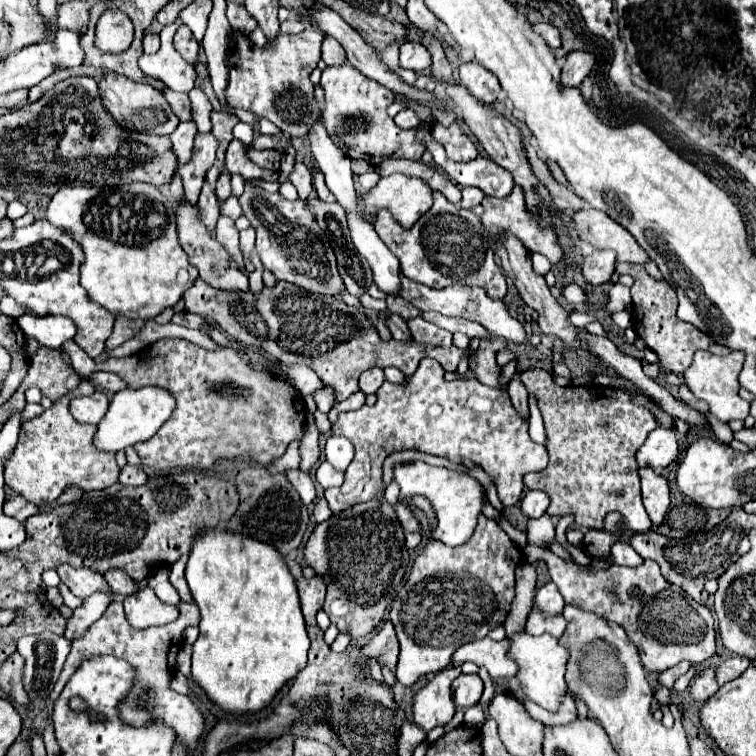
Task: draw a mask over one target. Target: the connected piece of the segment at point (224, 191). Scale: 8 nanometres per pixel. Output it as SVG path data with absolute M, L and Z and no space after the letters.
M222 168L218 180L216 180L216 196L220 202L224 202L230 196L232 188L230 188L230 174L226 168Z

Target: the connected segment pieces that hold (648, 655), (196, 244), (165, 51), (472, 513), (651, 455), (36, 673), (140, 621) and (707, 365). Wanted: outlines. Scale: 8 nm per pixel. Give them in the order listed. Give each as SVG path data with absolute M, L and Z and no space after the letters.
M528 544L524 548L528 562L536 558L546 560L552 582L558 586L560 594L570 604L580 604L584 610L592 610L602 618L608 618L620 624L632 644L638 648L642 664L650 672L664 672L670 666L676 666L680 660L688 660L692 664L702 664L716 650L714 642L714 620L710 610L704 604L694 602L688 594L684 594L676 584L670 584L662 574L656 562L646 560L642 566L628 568L616 566L610 568L590 568L584 570L580 566L572 566L566 560L558 558L550 550Z
M186 198L174 208L176 210L176 226L178 226L178 240L184 248L184 252L190 256L190 262L198 268L200 278L204 282L208 282L210 286L214 286L216 290L226 290L226 292L244 292L248 290L248 278L244 276L244 272L238 270L236 262L230 258L230 254L224 250L224 246L220 246L216 242L216 236L208 232L208 228L202 222L200 216L200 208L198 204L190 204Z
M178 18L176 24L165 26L160 32L161 47L156 54L152 56L140 56L138 58L138 66L144 74L160 78L168 88L176 90L176 92L190 92L194 88L194 76L196 70L192 68L192 64L188 64L174 48L172 38L175 32L182 25L182 21Z
M410 462L394 466L394 480L400 486L396 514L406 532L420 532L424 538L442 540L446 546L462 546L468 542L486 504L486 490L476 478L426 462Z
M658 426L652 430L636 454L638 466L650 466L654 470L666 468L678 456L678 432L674 428Z
M40 632L18 640L18 652L26 660L22 682L32 704L48 698L58 672L66 662L68 650L70 640L52 632Z
M152 588L138 590L132 596L124 598L126 618L134 628L150 628L150 626L164 626L178 618L178 606L170 606L156 598Z
M698 350L694 354L694 362L686 370L684 384L690 388L690 392L696 398L708 402L710 414L714 414L720 422L744 420L748 416L750 402L746 402L744 398L740 398L740 394L738 394L738 388L740 388L738 374L742 370L742 364L744 364L744 352L738 352L738 350L730 352L726 356L714 356L710 352L706 352L706 350Z

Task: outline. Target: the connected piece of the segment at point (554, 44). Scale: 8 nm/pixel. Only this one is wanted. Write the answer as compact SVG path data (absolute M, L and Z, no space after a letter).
M534 24L534 30L540 32L544 36L544 40L548 42L550 48L560 48L562 46L562 38L560 38L560 30L552 24Z

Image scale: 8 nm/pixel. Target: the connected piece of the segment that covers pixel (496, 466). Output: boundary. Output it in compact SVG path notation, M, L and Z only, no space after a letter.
M434 358L420 360L418 370L406 378L402 384L390 384L388 380L378 388L376 404L374 406L362 406L354 412L342 412L338 416L338 422L332 424L332 432L346 436L354 448L356 456L350 462L350 468L346 470L346 480L340 488L328 488L326 500L332 512L342 512L354 504L378 500L384 498L384 480L382 480L382 466L384 460L392 452L400 450L420 450L432 456L448 458L456 464L460 460L468 458L474 464L482 466L492 478L496 478L498 498L504 506L514 506L522 498L524 490L524 476L528 472L538 472L548 466L548 452L542 444L536 444L528 434L528 420L520 418L516 414L516 408L512 406L506 390L496 390L490 386L480 384L478 380L446 380L444 368Z

